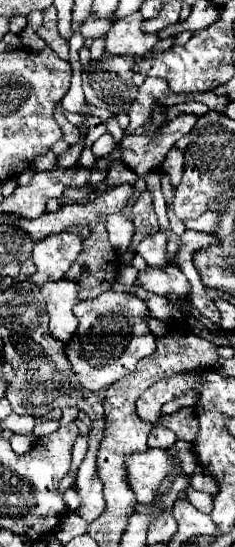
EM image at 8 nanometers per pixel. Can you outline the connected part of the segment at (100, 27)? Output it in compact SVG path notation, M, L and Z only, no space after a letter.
M88 16L88 20L82 24L82 34L86 38L100 38L100 36L106 36L110 26L112 26L112 22L108 18L106 20L98 20L94 16Z

